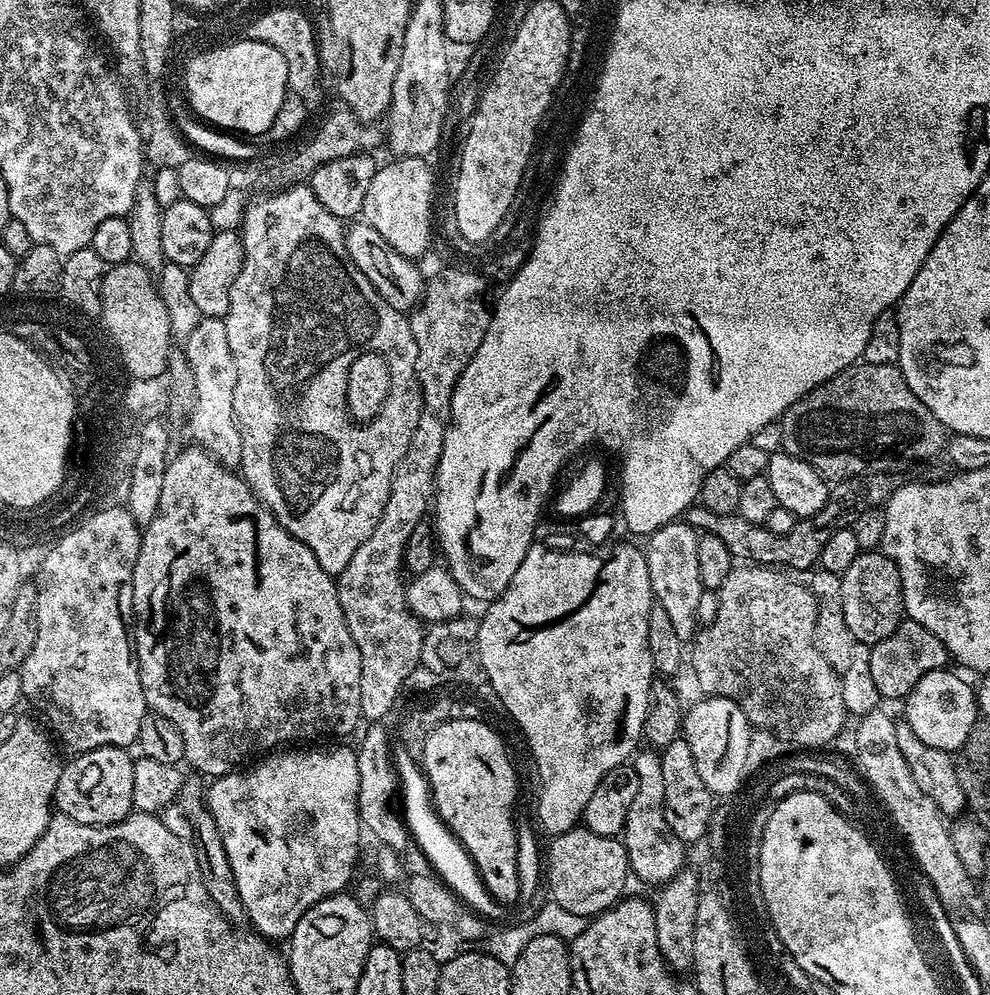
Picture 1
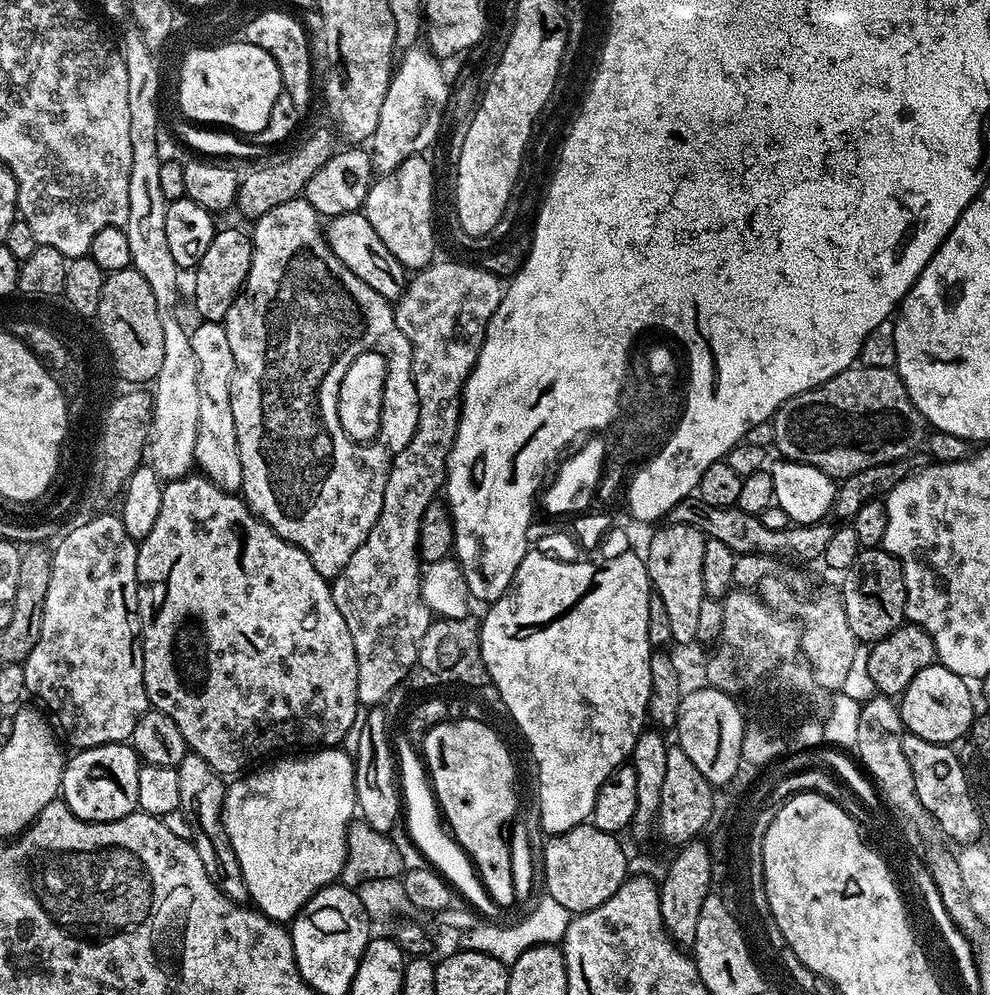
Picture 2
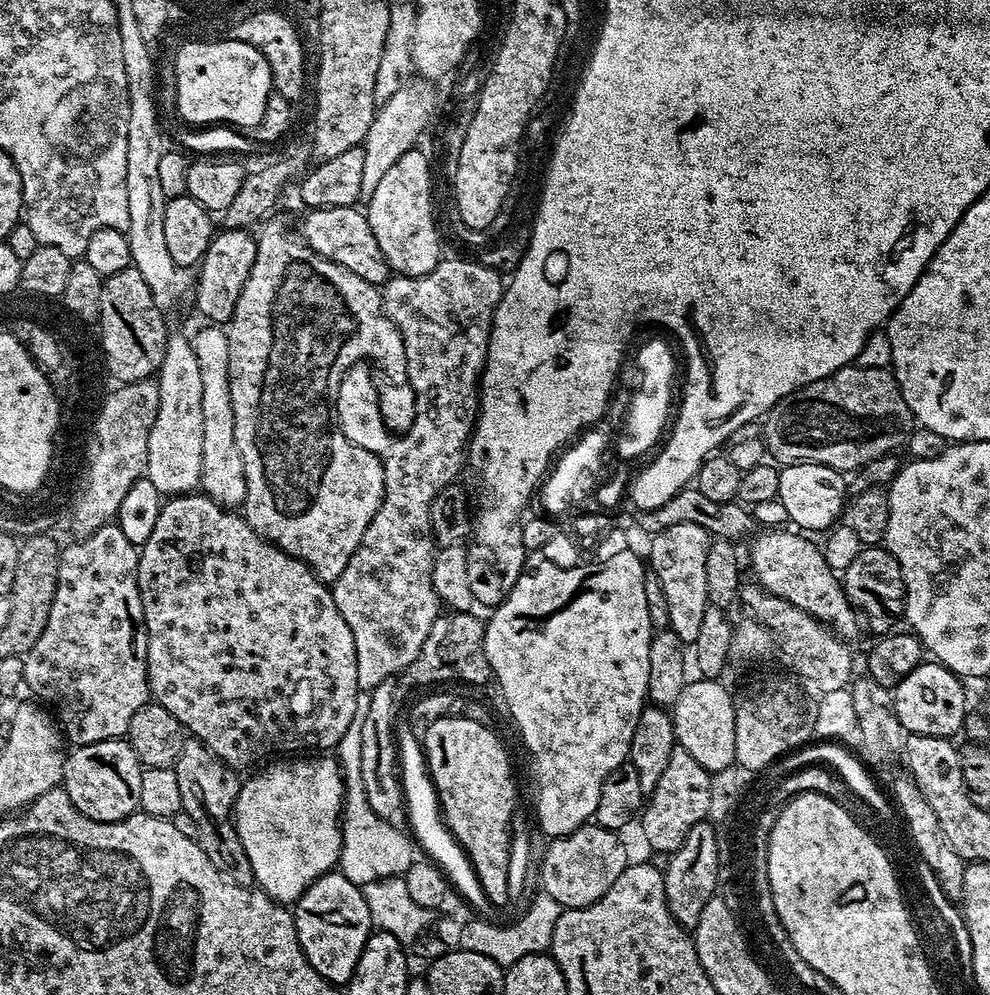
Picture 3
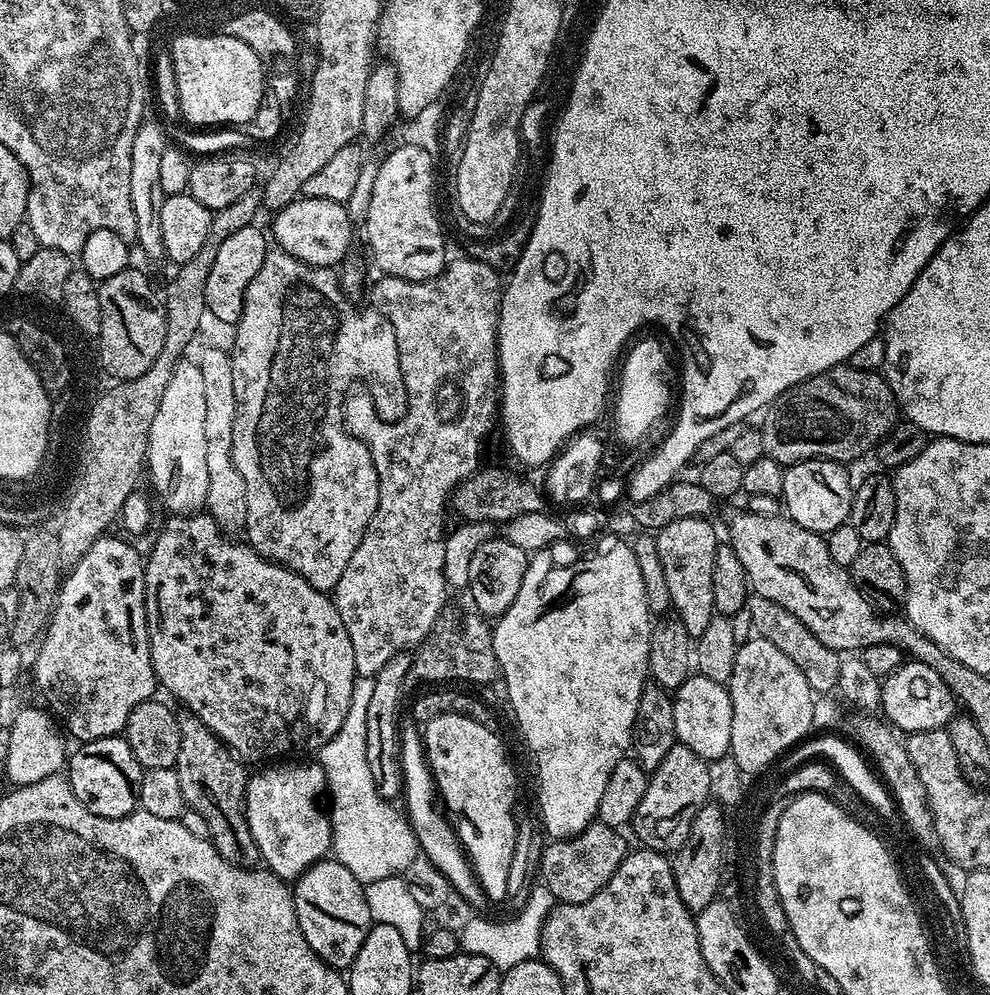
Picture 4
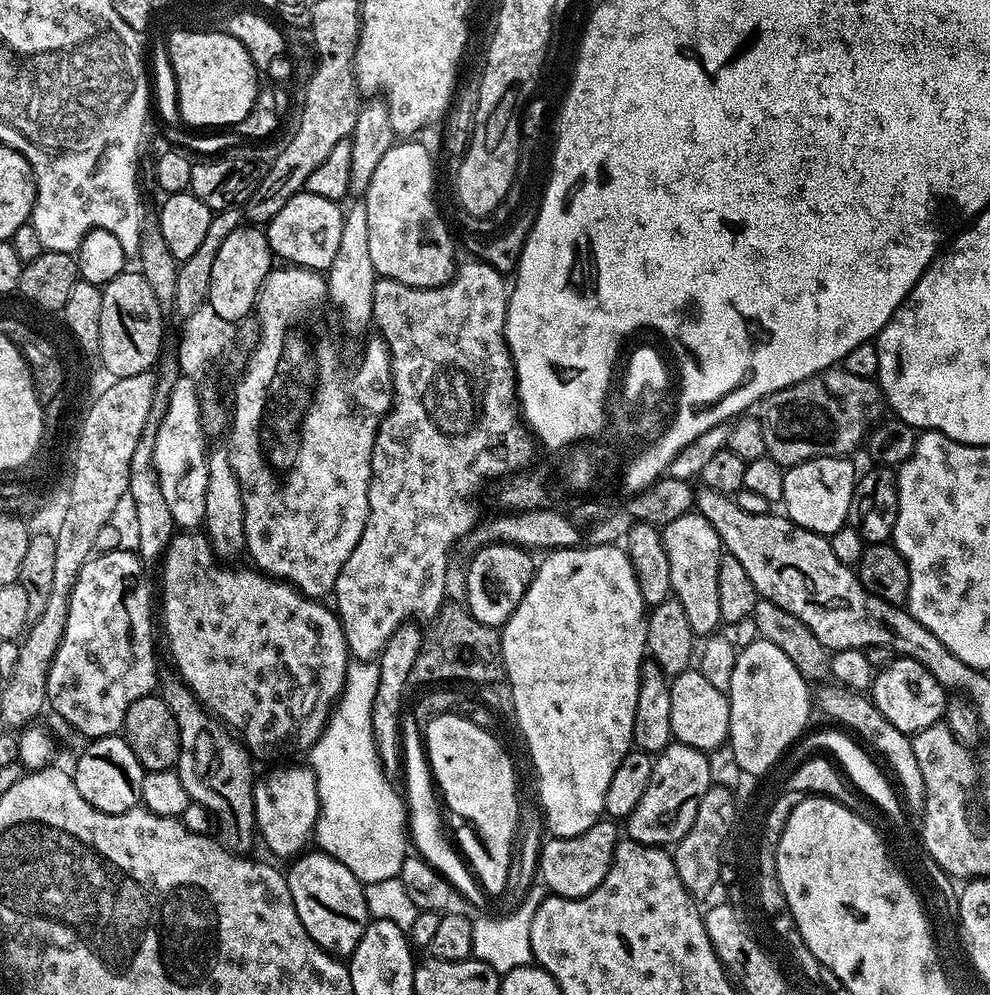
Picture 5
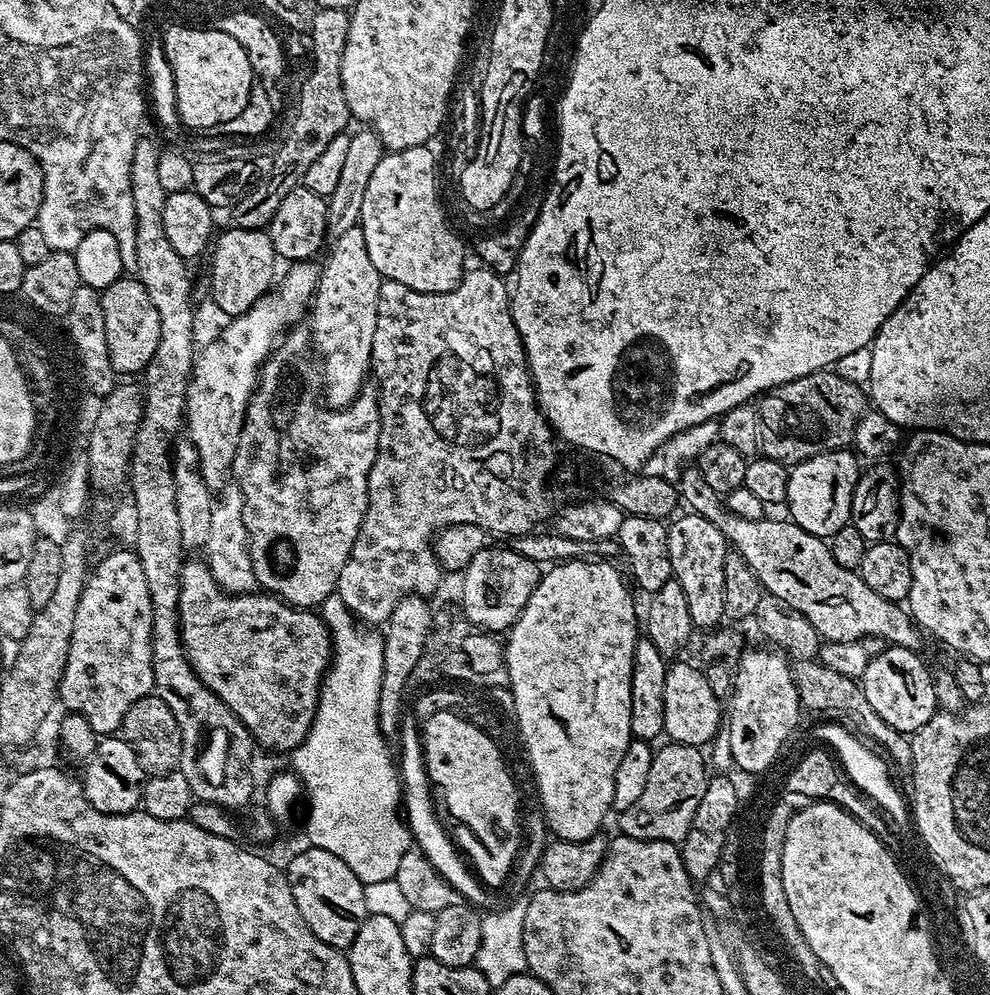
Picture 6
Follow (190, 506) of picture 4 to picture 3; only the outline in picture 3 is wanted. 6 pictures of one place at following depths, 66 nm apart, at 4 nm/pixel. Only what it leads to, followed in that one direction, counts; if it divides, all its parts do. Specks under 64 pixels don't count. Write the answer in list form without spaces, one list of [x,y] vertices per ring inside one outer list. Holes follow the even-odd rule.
[[[172,316],[165,319],[165,324],[169,336],[162,366],[156,375],[159,386],[159,406],[154,426],[150,430],[145,477],[152,482],[162,496],[171,498],[179,495],[189,495],[200,485],[203,445],[202,374],[199,373],[198,358],[194,354],[192,341],[187,335],[182,334],[181,324]]]

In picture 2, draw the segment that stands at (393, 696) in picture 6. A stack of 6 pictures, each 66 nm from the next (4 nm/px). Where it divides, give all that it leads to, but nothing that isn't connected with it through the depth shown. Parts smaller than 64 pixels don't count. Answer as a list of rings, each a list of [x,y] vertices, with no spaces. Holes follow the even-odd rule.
[[[372,706],[363,713],[362,723],[356,736],[356,806],[363,823],[370,825],[375,832],[391,833],[392,827],[402,816],[401,785],[398,783],[398,768],[394,763],[393,741],[388,734],[389,717],[385,709]]]

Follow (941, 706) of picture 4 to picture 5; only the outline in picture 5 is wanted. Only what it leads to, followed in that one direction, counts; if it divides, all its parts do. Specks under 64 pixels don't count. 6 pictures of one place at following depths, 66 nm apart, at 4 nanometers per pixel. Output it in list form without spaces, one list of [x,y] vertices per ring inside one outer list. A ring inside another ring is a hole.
[[[893,658],[873,675],[870,699],[882,710],[882,714],[898,730],[909,734],[920,732],[931,724],[939,724],[944,718],[946,689],[922,666],[913,660]]]

